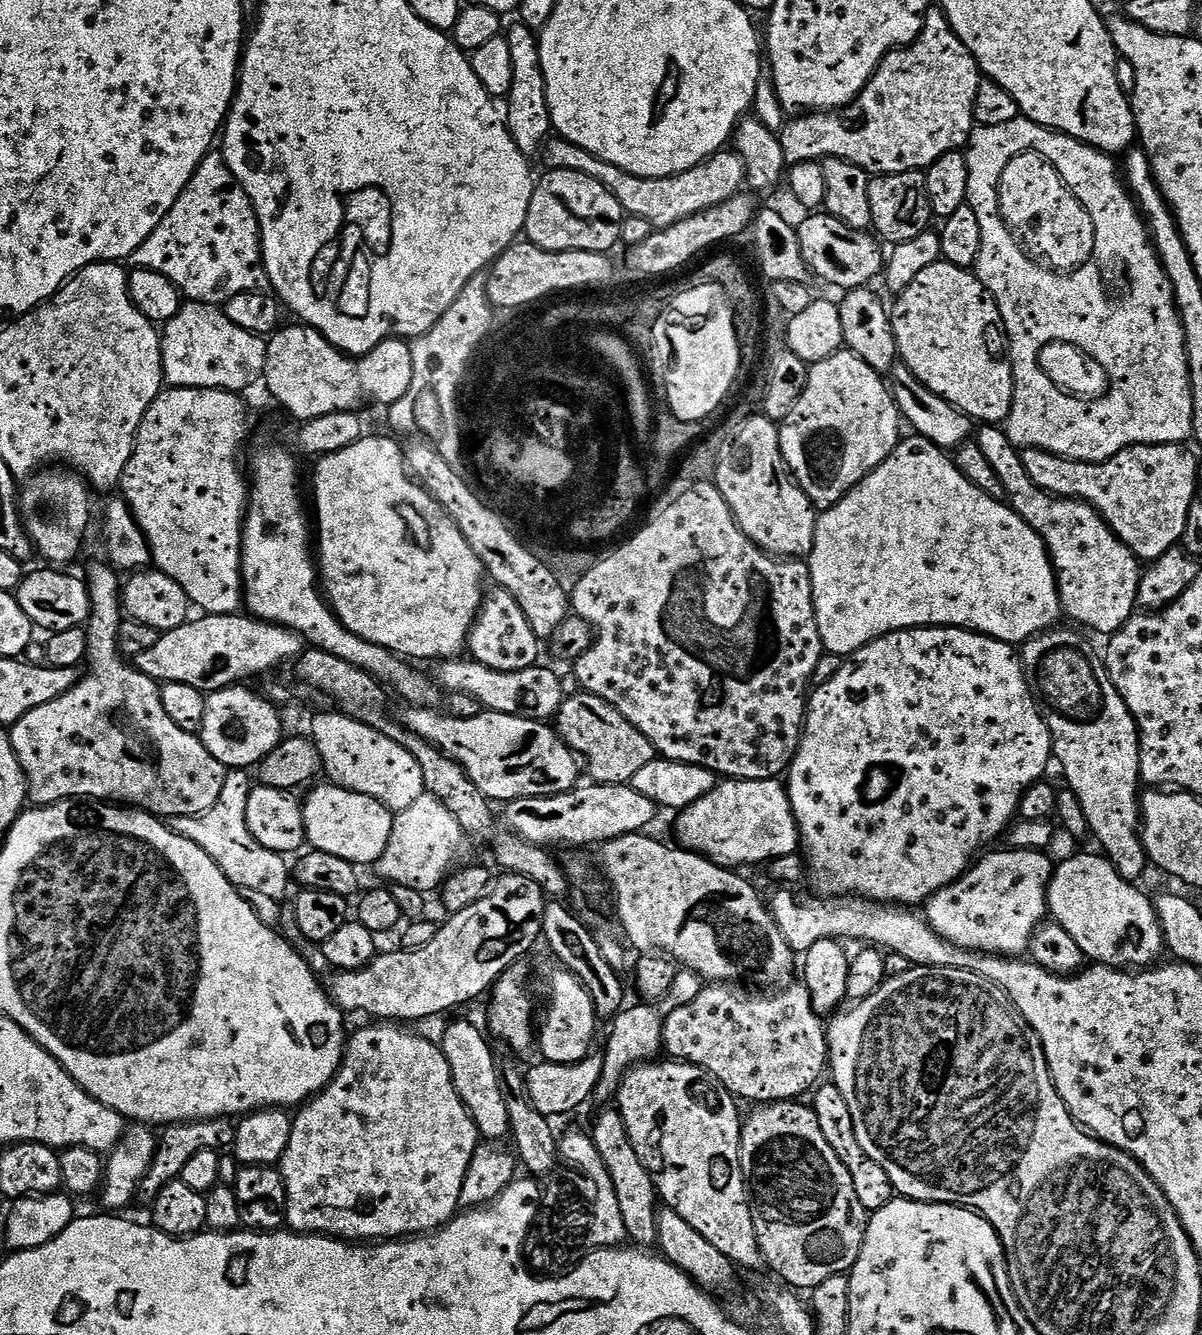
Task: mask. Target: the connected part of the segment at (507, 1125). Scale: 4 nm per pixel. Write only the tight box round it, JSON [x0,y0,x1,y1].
[438,1020,512,1142]

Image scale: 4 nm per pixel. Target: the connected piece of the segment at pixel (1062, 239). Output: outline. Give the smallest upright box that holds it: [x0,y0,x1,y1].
[997,151,1093,272]

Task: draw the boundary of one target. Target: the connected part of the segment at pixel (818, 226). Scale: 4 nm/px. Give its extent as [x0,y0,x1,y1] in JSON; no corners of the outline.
[797,214,886,290]

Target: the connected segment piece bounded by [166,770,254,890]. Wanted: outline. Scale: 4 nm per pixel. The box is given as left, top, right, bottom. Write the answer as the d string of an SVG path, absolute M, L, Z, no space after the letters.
M232 770L225 775L224 786L220 800L210 810L206 810L197 816L170 816L166 823L173 832L177 832L182 838L194 842L215 862L226 874L226 878L231 884L236 885L237 889L244 887L244 832L250 832L250 826L246 826L246 802L250 802L250 794L254 787L254 781L251 780L249 773L244 770Z

